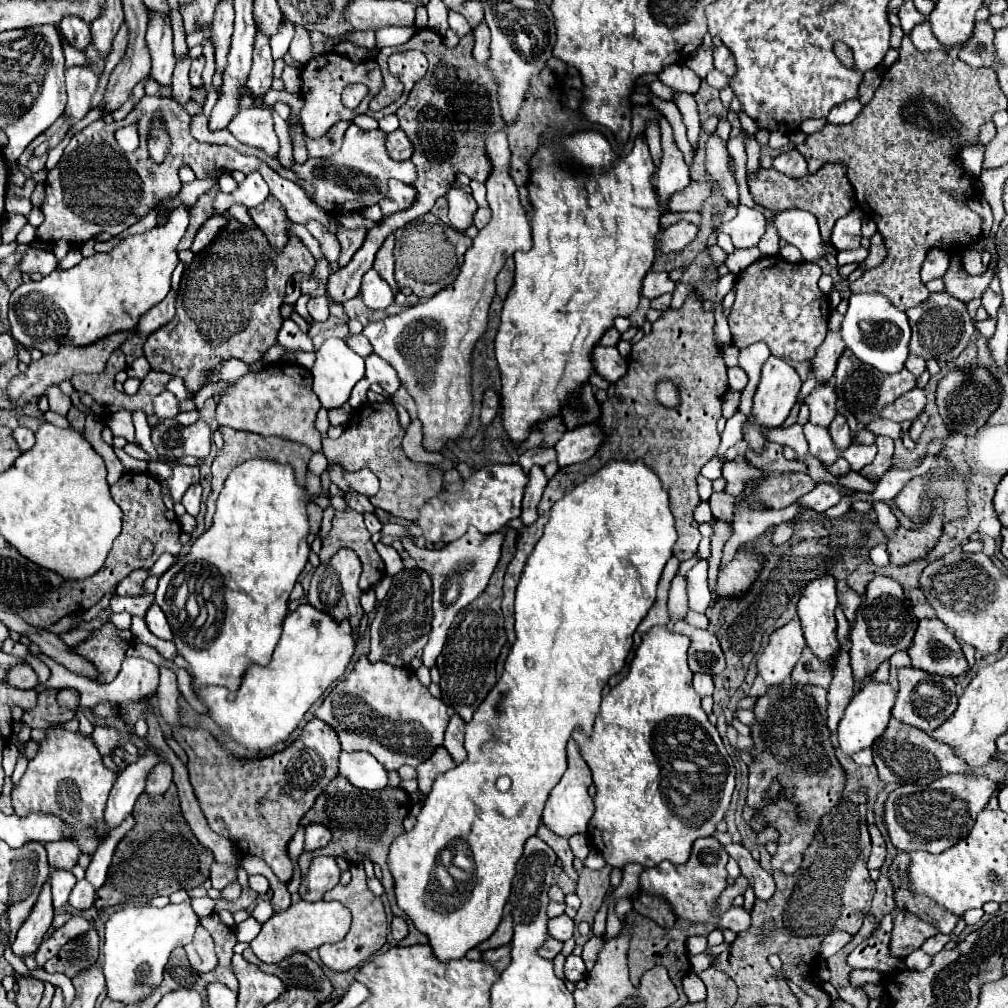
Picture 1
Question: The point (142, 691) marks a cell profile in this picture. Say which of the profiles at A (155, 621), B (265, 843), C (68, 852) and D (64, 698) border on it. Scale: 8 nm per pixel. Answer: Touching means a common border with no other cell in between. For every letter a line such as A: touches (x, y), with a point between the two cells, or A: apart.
A: apart
B: touches (159, 681)
C: apart
D: touches (74, 690)

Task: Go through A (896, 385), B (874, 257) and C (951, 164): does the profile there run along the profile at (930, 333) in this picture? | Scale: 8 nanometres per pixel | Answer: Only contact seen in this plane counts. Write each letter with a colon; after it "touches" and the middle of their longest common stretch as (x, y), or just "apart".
A: apart
B: apart
C: touches (918, 304)

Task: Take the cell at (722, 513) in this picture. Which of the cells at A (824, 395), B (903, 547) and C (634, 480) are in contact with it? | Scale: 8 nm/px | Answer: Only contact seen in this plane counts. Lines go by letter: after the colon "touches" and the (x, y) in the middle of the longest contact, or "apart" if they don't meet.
A: apart
B: apart
C: apart

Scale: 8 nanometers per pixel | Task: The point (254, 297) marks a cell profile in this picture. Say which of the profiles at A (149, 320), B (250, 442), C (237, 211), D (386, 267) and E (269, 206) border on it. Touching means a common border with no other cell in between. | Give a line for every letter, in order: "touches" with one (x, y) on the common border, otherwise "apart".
A: touches (170, 319)
B: apart
C: touches (239, 221)
D: apart
E: touches (269, 239)

